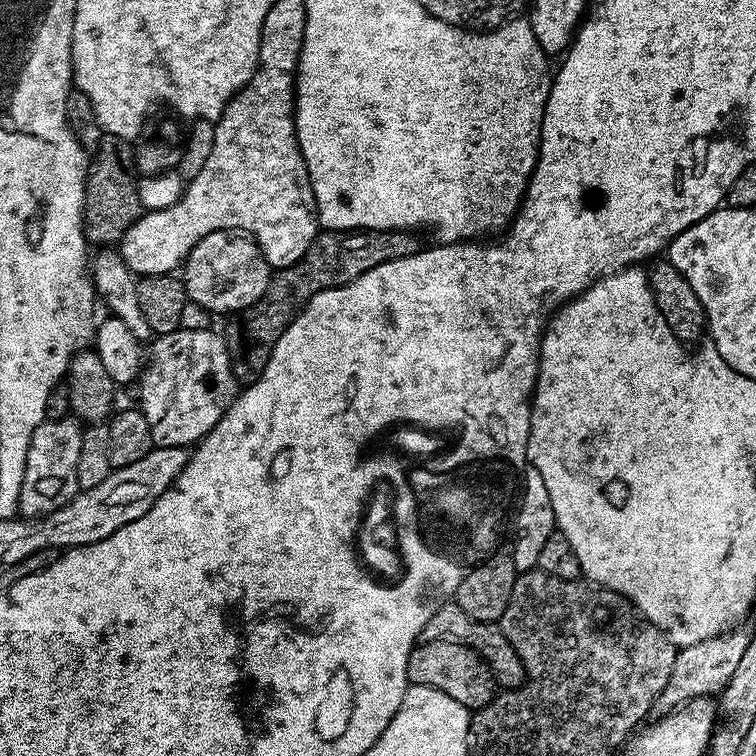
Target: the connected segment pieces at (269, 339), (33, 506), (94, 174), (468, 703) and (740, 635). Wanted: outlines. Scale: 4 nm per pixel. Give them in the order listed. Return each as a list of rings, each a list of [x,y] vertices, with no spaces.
[[[395,228],[389,232],[355,232],[321,231],[312,239],[311,246],[302,254],[297,264],[277,268],[271,273],[266,290],[258,302],[249,308],[235,313],[232,325],[226,331],[228,357],[234,378],[241,385],[253,384],[266,370],[270,354],[284,333],[285,328],[296,319],[297,312],[308,303],[314,294],[327,288],[337,288],[348,284],[354,278],[364,276],[366,270],[380,268],[382,262],[394,262],[398,258],[410,258],[410,254],[422,248],[419,236],[415,231]]]
[[[71,415],[60,421],[44,420],[30,438],[30,450],[26,450],[26,478],[22,478],[19,515],[24,518],[39,518],[58,510],[81,491],[78,482],[78,454],[82,451],[81,421]]]
[[[104,135],[96,147],[88,166],[88,177],[84,183],[84,238],[92,246],[116,246],[130,230],[133,222],[142,215],[138,176],[134,171],[134,148],[121,136]]]
[[[457,640],[417,643],[406,662],[406,674],[409,684],[442,690],[442,694],[450,694],[454,702],[462,702],[462,706],[470,710],[484,708],[498,695],[496,679],[484,657],[470,646],[458,643]]]
[[[729,630],[721,636],[708,638],[706,642],[698,642],[679,649],[674,658],[674,670],[670,670],[670,678],[662,694],[658,694],[652,712],[657,717],[667,716],[668,713],[675,712],[687,700],[723,692],[730,678],[734,678],[734,669],[738,667],[738,662],[748,645],[749,633],[740,631]]]

